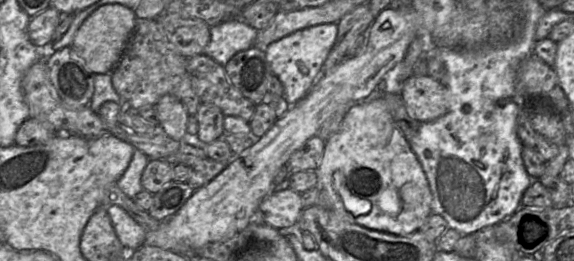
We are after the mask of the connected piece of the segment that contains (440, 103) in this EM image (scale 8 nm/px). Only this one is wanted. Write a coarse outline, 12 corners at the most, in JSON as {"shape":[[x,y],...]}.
{"shape":[[412,75],[400,95],[421,123],[448,111],[445,86]]}

